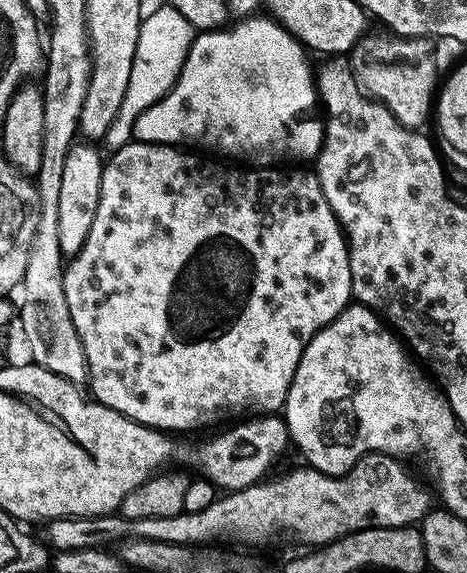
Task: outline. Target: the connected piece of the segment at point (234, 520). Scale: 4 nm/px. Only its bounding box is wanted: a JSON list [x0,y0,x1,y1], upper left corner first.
[45,452,433,553]

